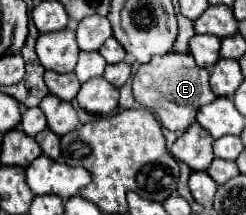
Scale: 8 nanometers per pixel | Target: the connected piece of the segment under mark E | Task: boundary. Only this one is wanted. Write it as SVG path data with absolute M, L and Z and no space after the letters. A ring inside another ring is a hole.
M170 53L162 57L152 57L152 63L140 65L140 69L134 75L134 81L132 81L134 99L146 109L154 111L160 117L164 127L168 127L174 133L182 133L186 131L186 127L192 125L196 111L202 105L216 99L216 95L208 85L208 77L210 77L210 71L202 67L198 69L192 55Z

